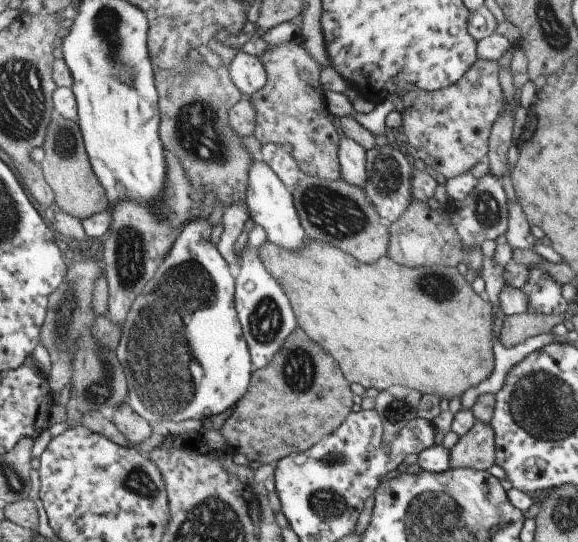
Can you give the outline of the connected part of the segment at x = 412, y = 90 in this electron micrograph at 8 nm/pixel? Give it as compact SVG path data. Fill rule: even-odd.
M478 59L459 78L457 83L442 90L425 91L417 86L408 88L402 94L402 127L407 140L406 151L414 159L421 159L433 173L441 173L446 179L467 173L475 163L479 163L487 153L487 137L493 121L505 107L505 99L499 87L498 71L503 62Z

